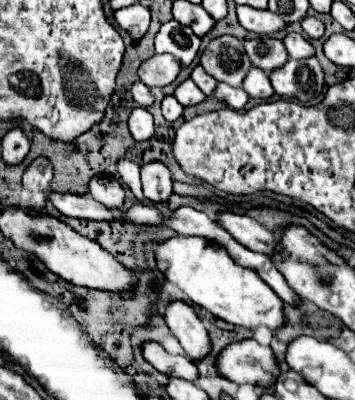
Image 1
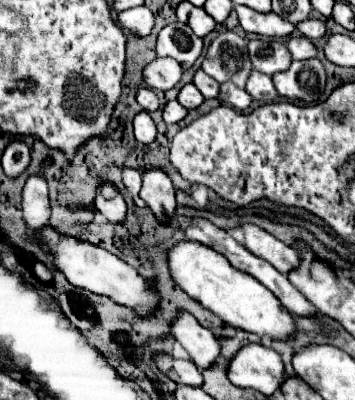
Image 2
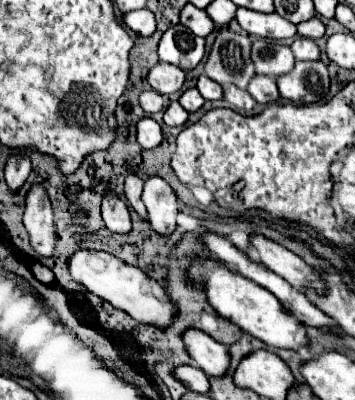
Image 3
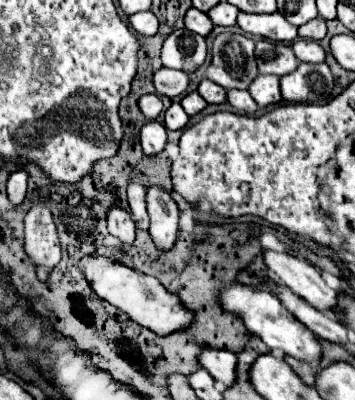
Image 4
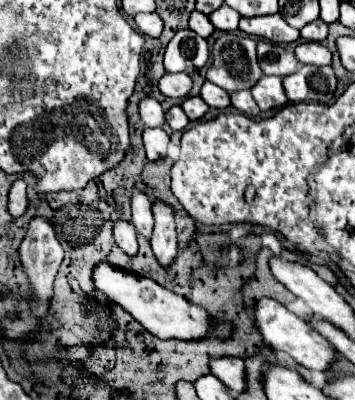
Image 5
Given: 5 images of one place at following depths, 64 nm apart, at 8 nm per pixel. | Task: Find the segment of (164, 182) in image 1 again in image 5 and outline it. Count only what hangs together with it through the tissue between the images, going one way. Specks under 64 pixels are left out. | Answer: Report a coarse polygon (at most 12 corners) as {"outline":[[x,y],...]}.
{"outline":[[154,202],[152,250],[162,268],[178,254],[174,210]]}

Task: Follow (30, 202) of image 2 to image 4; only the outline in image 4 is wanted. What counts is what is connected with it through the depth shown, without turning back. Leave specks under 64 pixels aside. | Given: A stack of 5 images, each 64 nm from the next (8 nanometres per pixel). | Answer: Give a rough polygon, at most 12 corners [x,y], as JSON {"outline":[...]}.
{"outline":[[36,202],[26,214],[24,252],[48,282],[62,258],[52,214]]}

